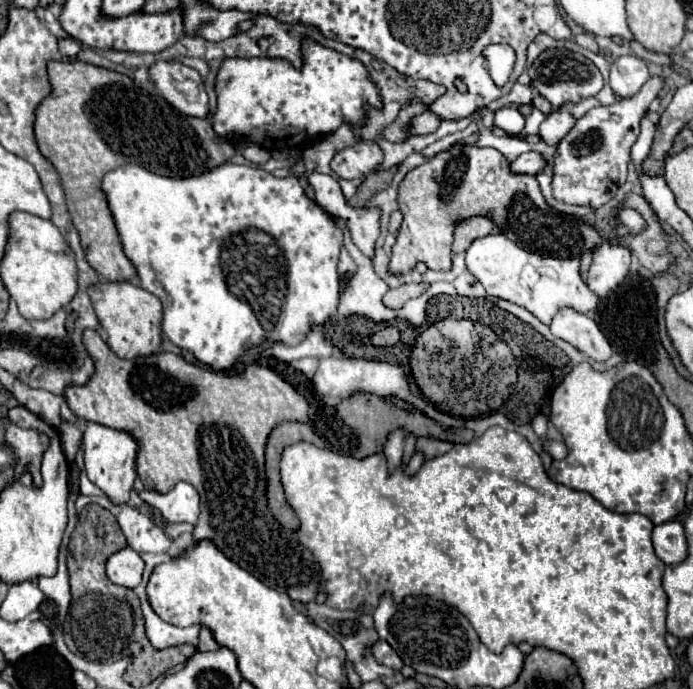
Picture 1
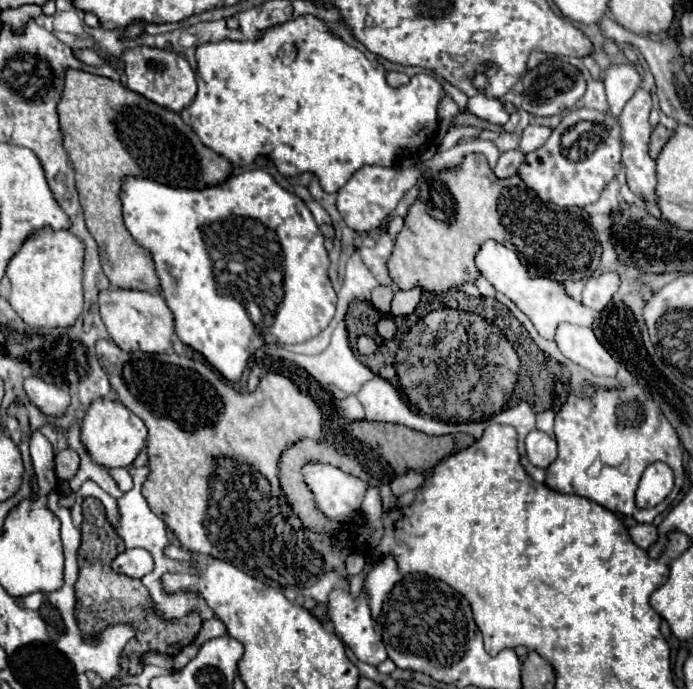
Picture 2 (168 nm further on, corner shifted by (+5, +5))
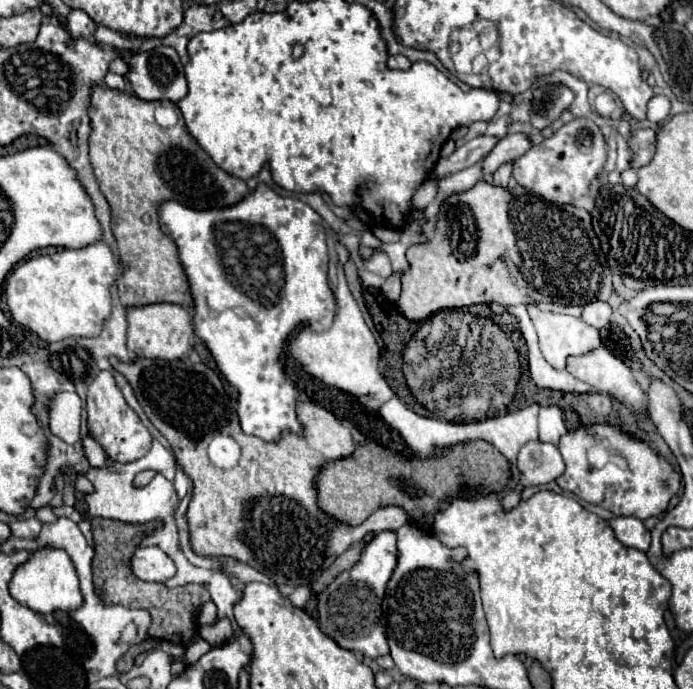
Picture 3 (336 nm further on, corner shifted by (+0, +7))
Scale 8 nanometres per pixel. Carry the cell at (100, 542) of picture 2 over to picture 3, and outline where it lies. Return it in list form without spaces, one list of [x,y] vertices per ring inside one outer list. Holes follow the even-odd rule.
[[[93,519],[93,539],[95,539],[95,557],[93,557],[93,583],[101,587],[101,601],[105,605],[123,605],[145,609],[151,615],[151,627],[147,631],[153,639],[165,639],[175,645],[189,645],[195,637],[197,611],[203,603],[211,601],[209,591],[203,585],[185,585],[169,589],[163,583],[149,583],[137,579],[129,569],[129,559],[141,541],[141,531],[111,519]]]

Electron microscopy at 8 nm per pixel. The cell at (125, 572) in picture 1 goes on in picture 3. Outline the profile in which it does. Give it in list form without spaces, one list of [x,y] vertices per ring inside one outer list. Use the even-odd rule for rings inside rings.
[[[139,547],[131,557],[131,571],[143,581],[165,581],[175,575],[175,563],[159,547]]]

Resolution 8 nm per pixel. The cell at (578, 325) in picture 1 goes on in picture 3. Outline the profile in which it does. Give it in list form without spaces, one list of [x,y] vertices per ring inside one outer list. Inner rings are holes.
[[[597,347],[583,355],[571,355],[567,359],[567,371],[589,383],[595,391],[603,391],[623,403],[631,403],[637,411],[647,407],[647,397],[633,379],[631,369],[605,347]]]

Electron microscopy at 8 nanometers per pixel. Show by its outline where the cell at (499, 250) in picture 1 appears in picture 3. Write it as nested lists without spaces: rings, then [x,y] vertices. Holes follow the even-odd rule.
[[[527,303],[527,311],[531,315],[531,321],[535,323],[537,335],[539,339],[539,347],[545,355],[545,359],[557,367],[557,369],[565,369],[565,359],[569,355],[577,355],[577,353],[585,353],[591,351],[593,347],[599,345],[599,331],[585,323],[581,317],[573,317],[573,315],[563,315],[563,313],[553,313],[553,311],[543,311],[539,307],[539,303]]]

